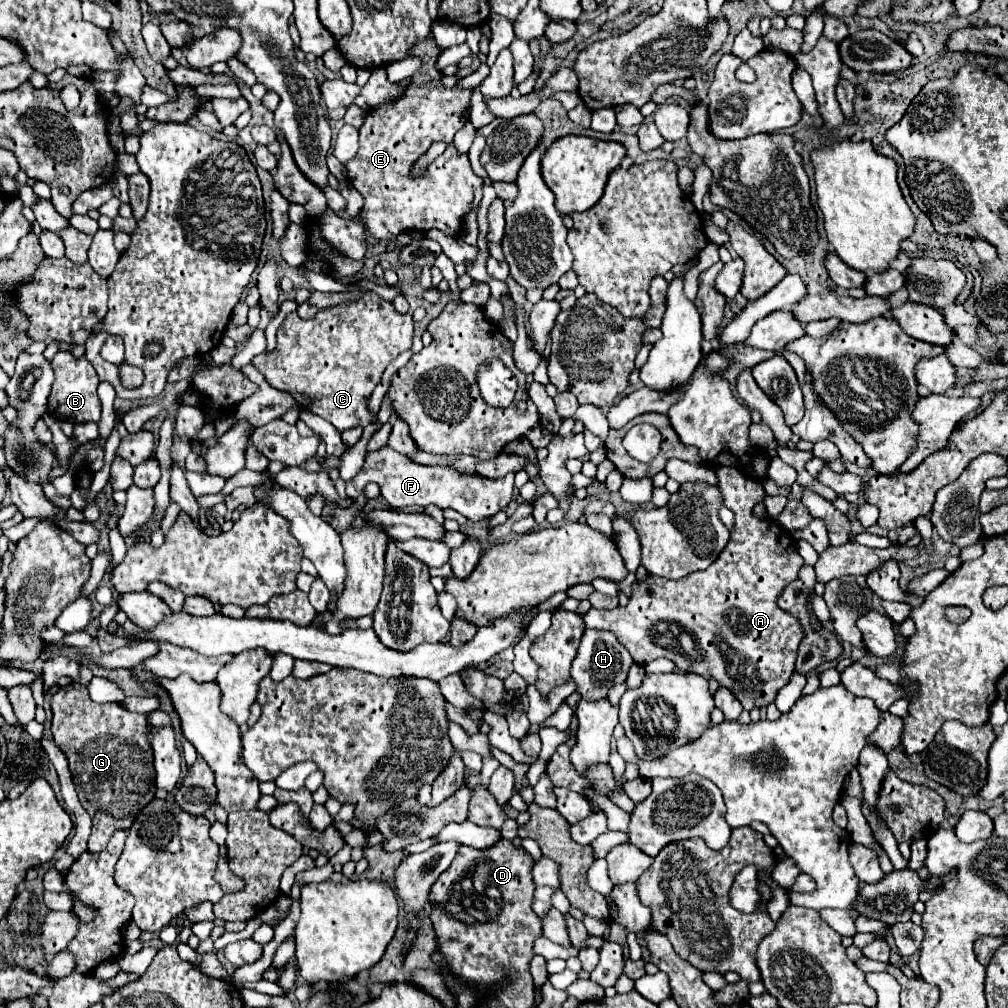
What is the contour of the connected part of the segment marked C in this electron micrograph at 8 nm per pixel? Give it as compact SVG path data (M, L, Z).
M366 294L354 304L338 304L332 308L320 310L314 318L302 320L296 312L288 314L278 330L278 344L272 352L264 352L252 358L252 364L262 372L266 382L278 390L290 392L296 402L310 410L312 414L322 416L340 432L354 426L368 426L374 420L374 412L368 410L368 400L376 384L384 374L384 368L404 350L412 348L414 338L414 320L412 314L400 314L392 304L378 294Z

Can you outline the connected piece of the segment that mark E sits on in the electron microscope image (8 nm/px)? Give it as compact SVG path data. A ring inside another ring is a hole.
M428 36L424 42L412 48L412 54L424 60L422 68L412 76L414 82L396 102L382 104L366 114L360 128L360 148L348 168L348 182L362 194L364 208L356 218L342 218L332 210L326 210L318 218L322 238L330 248L342 252L352 260L362 260L367 251L366 232L374 238L394 240L402 232L418 230L428 232L432 228L442 230L448 236L458 236L466 214L474 202L474 186L482 186L480 176L474 174L466 154L454 148L454 134L464 126L468 100L472 90L444 88L440 84L442 74L434 68L436 58L442 50L434 38ZM432 142L446 142L446 150L436 158L426 176L412 180L410 168L420 154L428 150Z

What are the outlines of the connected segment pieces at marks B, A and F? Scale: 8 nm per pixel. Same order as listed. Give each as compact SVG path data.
M64 350L58 352L52 360L56 380L52 384L52 392L48 398L48 414L56 418L58 422L70 422L70 424L82 424L82 422L98 422L102 414L102 404L96 394L96 388L100 384L98 374L90 360L86 356L74 358L72 352Z
M730 466L716 468L716 478L724 494L724 506L736 514L736 528L732 530L730 542L720 552L718 560L714 560L710 568L702 572L692 572L690 576L684 576L680 580L668 580L648 574L646 580L632 584L634 588L628 606L614 610L590 608L582 618L588 628L610 630L618 638L618 642L626 646L636 664L648 664L656 658L670 658L682 672L716 678L720 686L730 688L736 694L744 710L752 710L754 706L764 708L774 702L776 692L784 684L788 684L794 672L796 650L802 640L802 628L798 620L778 608L776 602L784 588L798 578L804 560L798 554L798 544L788 530L784 530L772 518L760 518L752 512L754 506L766 498L764 486L760 482L742 476L738 468Z
M384 446L376 452L366 454L366 462L358 476L346 482L346 494L356 500L368 482L376 482L386 502L390 502L394 508L424 508L428 504L436 504L442 510L450 506L470 520L486 520L510 502L514 472L510 472L510 476L504 476L502 480L482 480L482 476L462 476L450 466L416 464L408 456L394 452L390 446Z

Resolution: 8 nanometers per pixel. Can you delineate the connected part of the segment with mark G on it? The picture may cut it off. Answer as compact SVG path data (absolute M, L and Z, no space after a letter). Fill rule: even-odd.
M82 684L62 686L52 694L52 734L58 748L70 762L82 806L92 816L90 852L100 852L116 830L128 830L138 812L154 800L154 756L150 748L150 730L146 714L134 714L118 702L96 704Z

